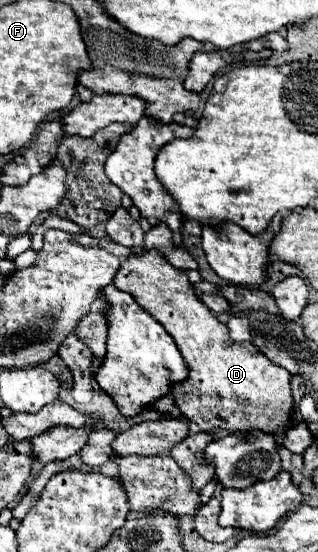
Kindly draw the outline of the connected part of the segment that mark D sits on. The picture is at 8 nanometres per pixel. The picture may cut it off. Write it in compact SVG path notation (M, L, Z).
M142 250L134 252L122 262L120 272L114 276L114 286L132 294L138 300L138 304L144 310L148 310L170 332L176 346L180 348L190 374L184 382L172 384L172 396L186 420L196 422L204 432L214 432L222 428L232 434L244 434L246 430L282 434L286 430L286 424L290 422L294 408L290 392L290 374L286 372L286 368L272 364L252 342L234 342L230 338L228 326L222 324L216 318L216 314L196 296L186 272L168 264L168 260L160 256L160 252L156 250Z

